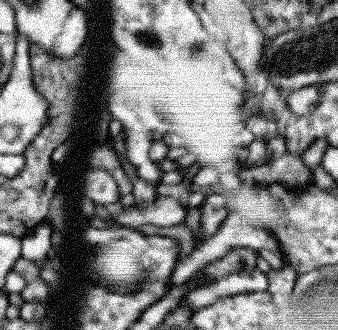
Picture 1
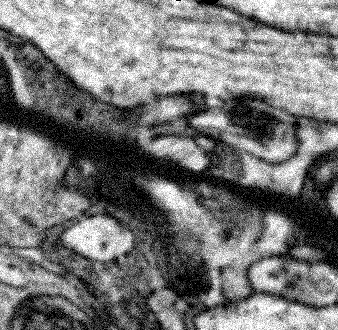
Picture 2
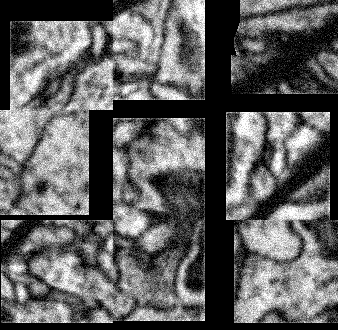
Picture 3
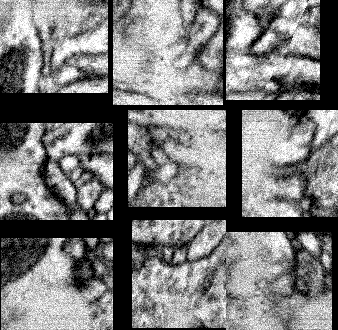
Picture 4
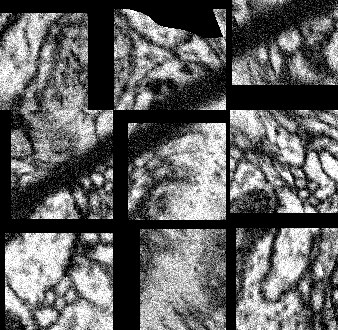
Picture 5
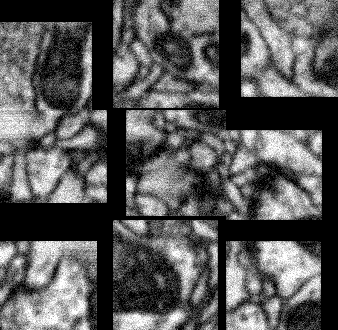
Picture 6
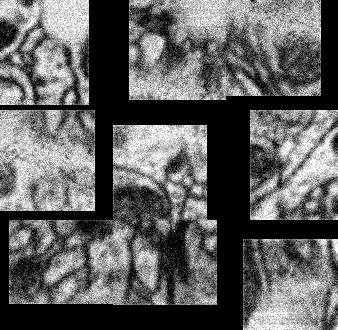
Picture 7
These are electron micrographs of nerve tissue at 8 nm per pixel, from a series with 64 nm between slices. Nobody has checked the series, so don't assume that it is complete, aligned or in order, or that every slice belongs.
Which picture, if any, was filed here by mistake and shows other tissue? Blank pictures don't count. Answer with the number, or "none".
2

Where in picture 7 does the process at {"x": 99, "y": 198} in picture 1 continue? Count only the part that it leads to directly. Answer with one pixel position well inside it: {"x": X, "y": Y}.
{"x": 64, "y": 264}

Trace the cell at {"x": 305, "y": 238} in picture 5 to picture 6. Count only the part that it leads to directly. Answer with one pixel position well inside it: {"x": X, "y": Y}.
{"x": 46, "y": 246}

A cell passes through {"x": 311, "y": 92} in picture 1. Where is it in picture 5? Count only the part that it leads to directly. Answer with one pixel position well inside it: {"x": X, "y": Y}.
{"x": 20, "y": 167}

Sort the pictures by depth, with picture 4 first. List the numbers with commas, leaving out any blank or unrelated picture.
4, 3, 5, 6, 7, 1

